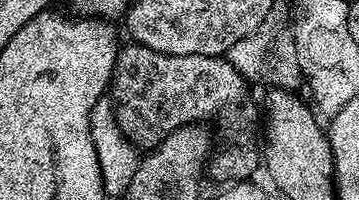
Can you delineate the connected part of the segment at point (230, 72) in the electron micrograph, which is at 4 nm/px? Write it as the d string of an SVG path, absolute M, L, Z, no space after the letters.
M126 44L119 49L114 65L112 94L113 111L118 119L120 132L135 147L149 152L159 146L172 132L185 126L209 123L209 118L218 118L218 134L222 143L217 143L208 163L208 178L221 184L233 184L253 179L260 170L260 114L254 111L250 98L246 95L247 79L222 56L172 56L144 48L137 44Z

